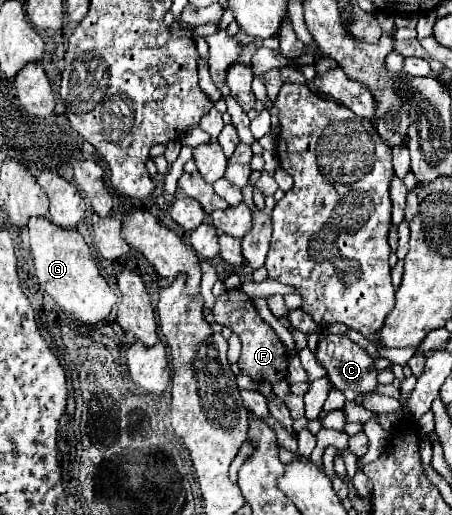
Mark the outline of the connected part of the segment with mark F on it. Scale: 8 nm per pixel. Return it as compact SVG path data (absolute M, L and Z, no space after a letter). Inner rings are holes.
M242 289L224 291L220 297L216 297L216 305L214 305L212 315L214 315L216 323L230 327L240 337L242 353L240 353L240 359L238 359L238 367L244 375L252 377L256 383L266 381L270 385L286 379L286 375L288 375L286 347L282 345L282 341L278 339L274 329L258 315L252 299Z

